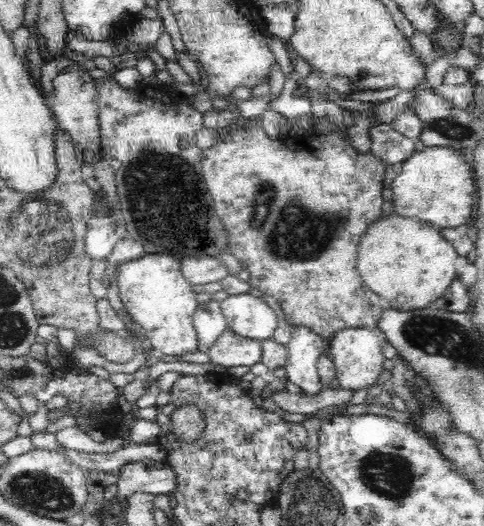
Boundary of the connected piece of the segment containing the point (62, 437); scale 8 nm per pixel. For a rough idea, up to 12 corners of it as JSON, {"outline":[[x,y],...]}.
{"outline":[[75,427],[55,438],[64,447],[86,453],[119,450],[126,439],[115,435],[96,442]]}

